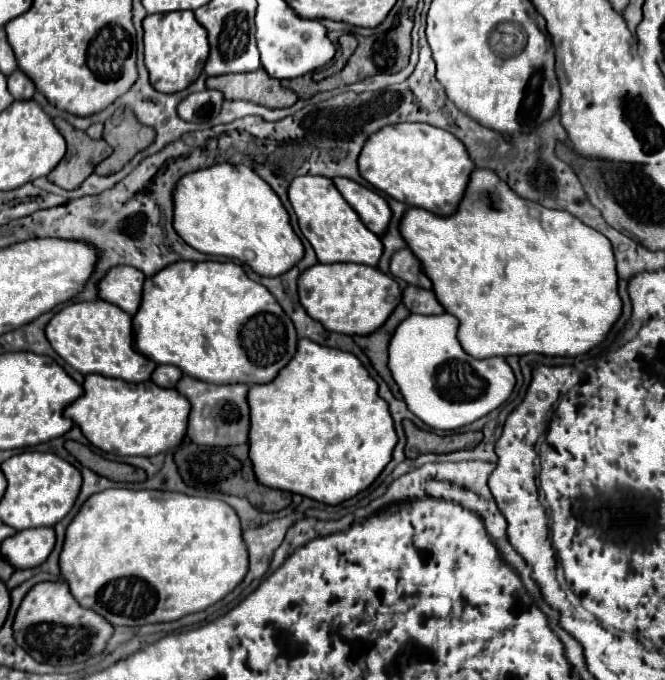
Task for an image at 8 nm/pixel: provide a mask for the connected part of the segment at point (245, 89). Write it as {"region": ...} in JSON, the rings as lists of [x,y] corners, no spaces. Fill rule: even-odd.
{"region":[[[263,68],[243,74],[223,74],[207,78],[207,88],[221,90],[227,100],[249,100],[267,108],[287,108],[297,102],[297,94],[281,86]]]}

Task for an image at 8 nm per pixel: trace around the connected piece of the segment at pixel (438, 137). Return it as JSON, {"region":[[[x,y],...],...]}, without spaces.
{"region":[[[393,124],[367,138],[357,158],[359,174],[377,190],[407,204],[425,208],[439,216],[449,216],[461,200],[467,176],[475,164],[469,160],[465,146],[447,130],[431,124]]]}

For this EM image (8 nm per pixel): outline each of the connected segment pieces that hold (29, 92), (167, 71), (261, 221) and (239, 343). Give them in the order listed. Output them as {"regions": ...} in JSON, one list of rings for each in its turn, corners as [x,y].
{"regions":[[[[15,70],[9,78],[7,78],[7,86],[9,92],[15,100],[29,100],[35,94],[35,84],[29,76],[25,76],[21,70]]],[[[191,10],[169,12],[169,14],[149,14],[143,20],[143,42],[145,42],[145,66],[149,70],[149,80],[159,92],[171,94],[185,90],[203,72],[205,60],[209,56],[209,42],[205,28],[195,20]]],[[[215,164],[181,176],[173,188],[173,226],[175,232],[203,254],[235,258],[249,264],[259,276],[279,276],[303,258],[303,244],[289,224],[289,214],[277,194],[245,164]]],[[[189,260],[173,262],[173,264],[165,266],[163,270],[159,270],[155,276],[145,278],[141,306],[139,306],[137,314],[133,316],[133,338],[135,338],[135,348],[145,358],[153,360],[155,364],[175,364],[175,366],[179,366],[183,370],[183,374],[193,376],[193,378],[203,380],[203,382],[211,382],[211,384],[235,384],[235,382],[241,382],[241,384],[265,384],[265,382],[269,382],[269,380],[273,380],[277,376],[277,372],[293,358],[293,354],[297,350],[295,326],[293,326],[291,318],[283,312],[279,302],[271,296],[271,292],[265,286],[253,282],[243,272],[243,268],[239,264],[235,264],[235,262],[213,262],[213,260],[205,260],[205,262],[189,262]]]]}

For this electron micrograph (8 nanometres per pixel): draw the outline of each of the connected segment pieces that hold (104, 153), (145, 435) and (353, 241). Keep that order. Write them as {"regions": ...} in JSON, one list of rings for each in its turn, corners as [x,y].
{"regions":[[[[53,118],[53,122],[67,140],[67,154],[47,174],[47,180],[63,190],[73,190],[93,172],[95,164],[111,154],[111,148],[105,140],[93,140],[85,132],[71,128],[63,118]]],[[[87,374],[83,382],[83,396],[71,402],[63,414],[71,418],[83,436],[99,450],[117,456],[155,456],[175,450],[187,428],[189,400],[175,388],[161,388],[149,382],[125,382],[105,378],[101,374]]],[[[297,176],[291,180],[287,190],[289,202],[293,212],[297,214],[299,228],[303,236],[311,242],[317,260],[321,264],[335,264],[335,262],[353,262],[365,266],[377,266],[383,244],[377,234],[373,234],[359,218],[359,214],[345,202],[345,198],[337,192],[333,182],[325,176]]]]}

